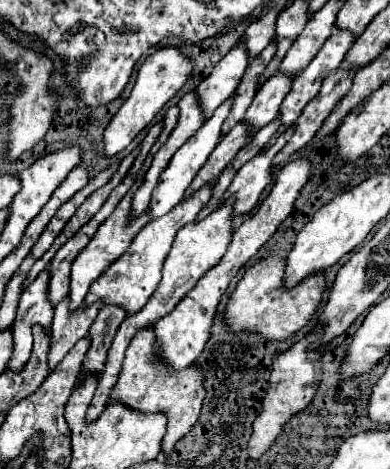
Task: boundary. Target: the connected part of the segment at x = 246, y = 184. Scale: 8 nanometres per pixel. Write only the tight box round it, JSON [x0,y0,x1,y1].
[224,124,294,214]

